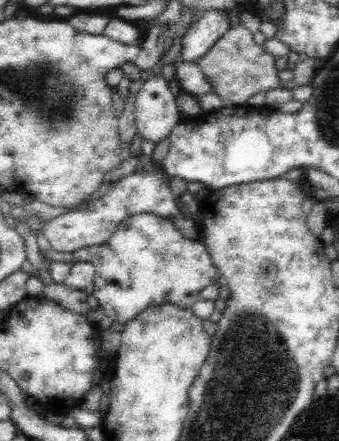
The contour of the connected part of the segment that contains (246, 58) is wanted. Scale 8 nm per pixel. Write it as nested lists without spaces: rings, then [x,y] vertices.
[[[239,24],[230,27],[196,63],[214,87],[214,92],[222,99],[223,106],[232,107],[246,103],[248,98],[257,92],[282,88],[275,60],[272,53],[258,45],[250,30]]]

